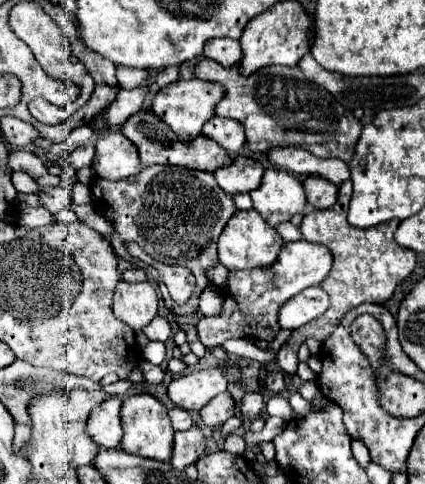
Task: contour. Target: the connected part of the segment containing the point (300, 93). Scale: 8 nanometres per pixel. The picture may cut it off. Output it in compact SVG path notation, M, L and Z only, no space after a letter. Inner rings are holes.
M202 58L196 64L196 78L218 82L218 84L224 86L226 96L216 106L216 114L238 120L246 130L248 148L256 154L266 154L266 152L270 152L272 148L278 148L278 146L300 146L300 148L312 152L318 158L338 158L338 160L344 160L344 162L348 162L354 154L354 146L356 146L360 132L362 132L362 122L356 120L352 112L344 110L328 90L320 88L318 84L308 82L298 66L292 66L292 68L288 68L288 66L268 66L268 68L262 68L260 72L254 72L252 76L244 78L238 72L236 66L224 68L224 66L216 64L214 60Z

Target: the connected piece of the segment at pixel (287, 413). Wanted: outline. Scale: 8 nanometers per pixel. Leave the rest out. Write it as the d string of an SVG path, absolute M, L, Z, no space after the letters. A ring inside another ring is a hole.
M272 396L266 404L266 410L268 410L270 416L280 416L286 422L292 418L292 408L290 408L290 404L284 396Z

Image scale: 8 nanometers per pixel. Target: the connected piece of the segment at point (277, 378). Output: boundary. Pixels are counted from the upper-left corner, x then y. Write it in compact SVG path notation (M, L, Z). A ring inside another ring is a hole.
M272 372L272 374L268 374L266 376L266 388L268 388L268 392L272 392L272 394L280 394L280 392L284 392L284 374L282 372Z

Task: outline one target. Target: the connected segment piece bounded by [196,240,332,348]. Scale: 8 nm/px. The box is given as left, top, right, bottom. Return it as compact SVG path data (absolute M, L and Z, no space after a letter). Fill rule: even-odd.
M306 240L284 242L276 264L270 268L250 268L240 272L228 272L226 286L224 286L224 304L220 314L216 316L202 316L196 322L200 342L210 346L220 346L228 338L256 338L272 342L278 332L278 310L280 306L292 298L294 294L302 292L304 288L318 286L332 268L332 254L322 244L312 244Z

